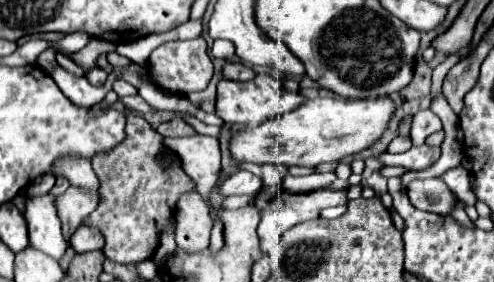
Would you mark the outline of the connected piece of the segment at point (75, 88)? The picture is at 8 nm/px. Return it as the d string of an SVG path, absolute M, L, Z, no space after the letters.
M62 66L52 70L52 78L58 84L58 88L78 106L94 106L104 100L104 96L111 90L113 82L116 80L114 72L109 73L107 81L102 88L92 86L86 76L74 76L72 72L64 70Z

